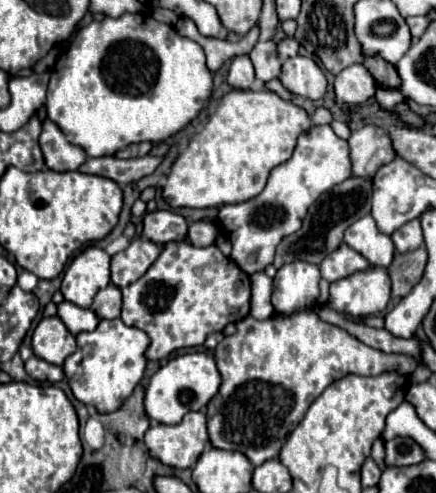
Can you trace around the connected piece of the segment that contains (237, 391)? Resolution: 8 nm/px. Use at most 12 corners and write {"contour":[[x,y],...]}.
{"contour":[[311,309],[247,315],[215,347],[209,441],[279,455],[347,373],[409,375]]}

